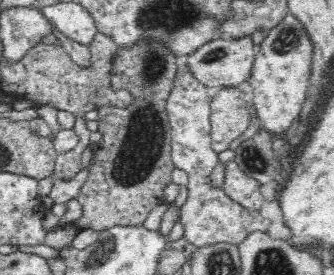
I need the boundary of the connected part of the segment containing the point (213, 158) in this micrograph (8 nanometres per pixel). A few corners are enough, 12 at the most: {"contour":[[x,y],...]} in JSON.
{"contour":[[183,66],[166,101],[171,159],[187,172],[179,215],[201,248],[239,246],[269,220],[210,176],[207,87]]}

